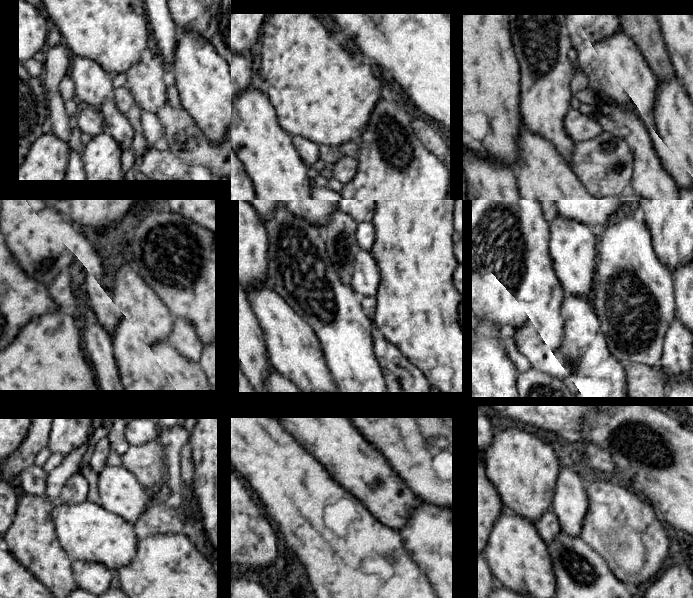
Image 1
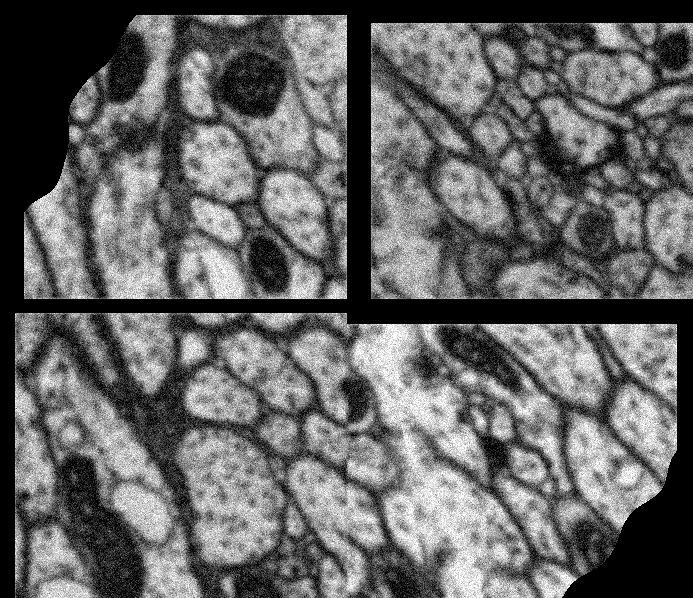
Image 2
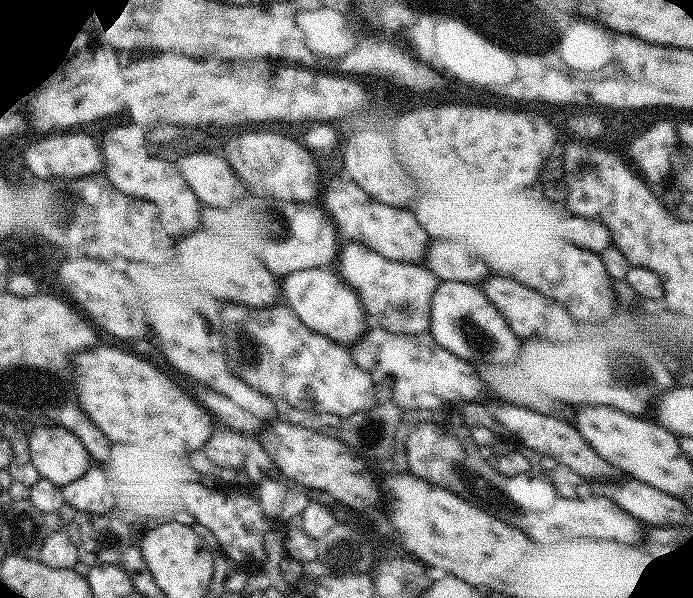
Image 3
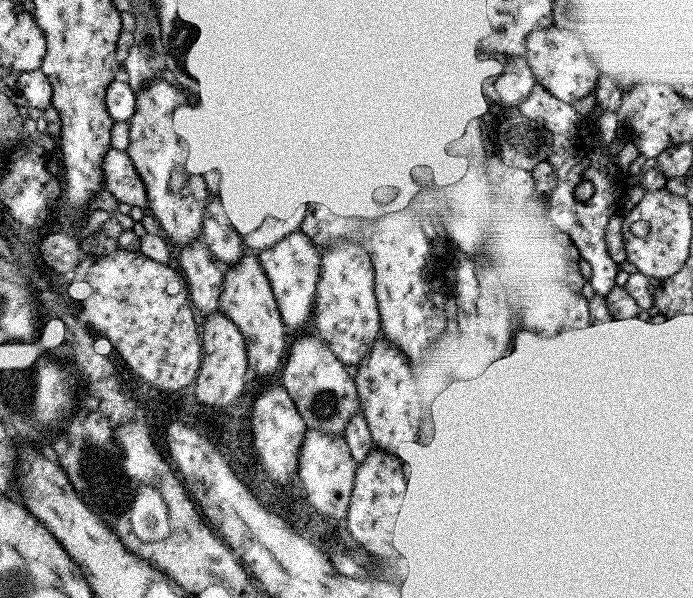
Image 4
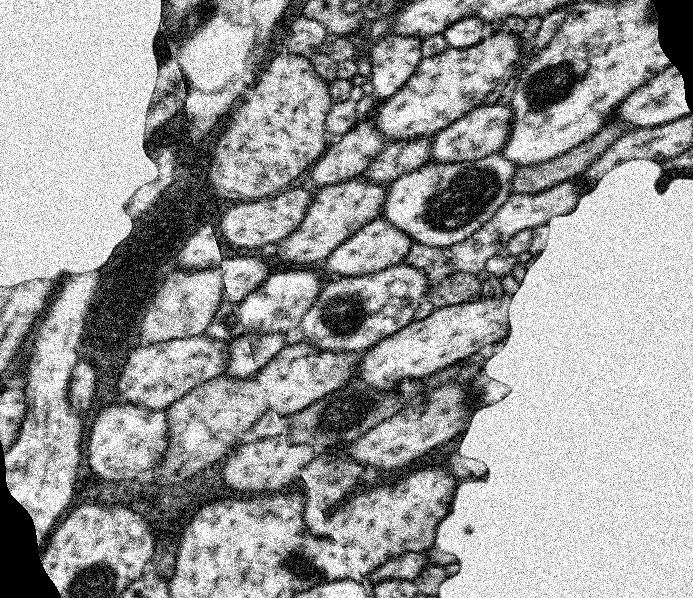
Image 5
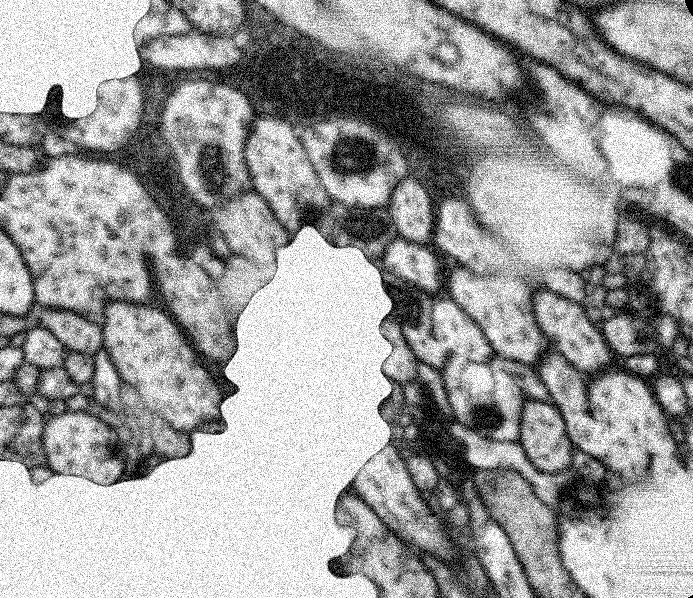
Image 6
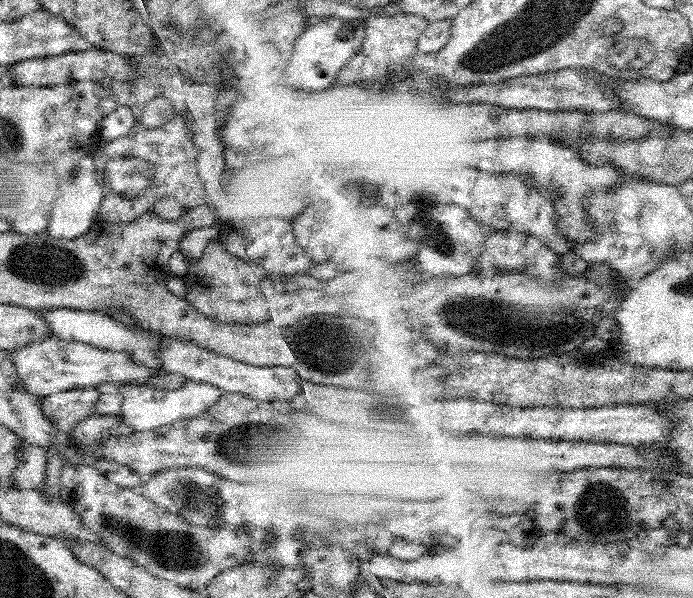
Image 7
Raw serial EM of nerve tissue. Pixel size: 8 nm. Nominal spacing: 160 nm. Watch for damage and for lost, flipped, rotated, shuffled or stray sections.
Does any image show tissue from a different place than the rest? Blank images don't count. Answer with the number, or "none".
7

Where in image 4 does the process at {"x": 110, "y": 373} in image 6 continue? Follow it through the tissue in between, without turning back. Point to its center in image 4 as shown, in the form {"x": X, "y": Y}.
{"x": 581, "y": 155}

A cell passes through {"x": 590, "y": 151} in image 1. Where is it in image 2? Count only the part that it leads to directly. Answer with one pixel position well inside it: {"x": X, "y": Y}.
{"x": 528, "y": 467}

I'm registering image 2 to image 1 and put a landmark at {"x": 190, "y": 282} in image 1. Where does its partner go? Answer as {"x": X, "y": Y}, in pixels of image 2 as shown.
{"x": 263, "y": 103}

